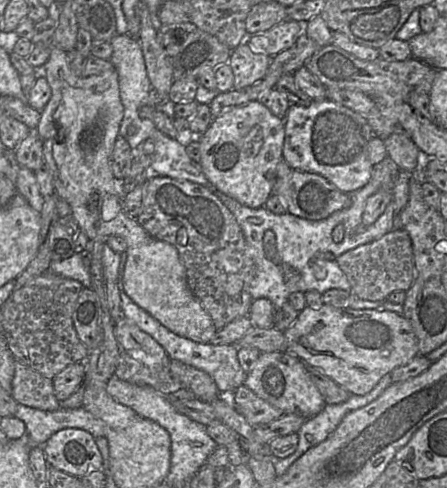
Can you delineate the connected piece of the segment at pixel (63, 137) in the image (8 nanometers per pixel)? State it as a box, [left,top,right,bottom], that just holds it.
[35,46,217,343]

